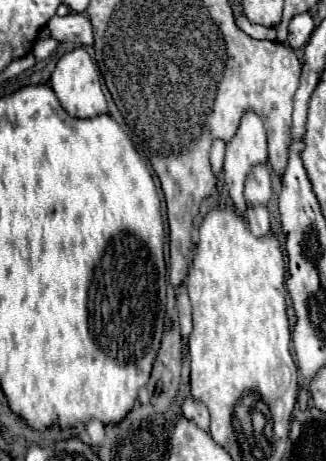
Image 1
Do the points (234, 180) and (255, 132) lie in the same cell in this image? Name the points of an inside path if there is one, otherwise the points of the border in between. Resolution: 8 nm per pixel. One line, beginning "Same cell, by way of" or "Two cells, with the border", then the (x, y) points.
Same cell, by way of (241, 158)

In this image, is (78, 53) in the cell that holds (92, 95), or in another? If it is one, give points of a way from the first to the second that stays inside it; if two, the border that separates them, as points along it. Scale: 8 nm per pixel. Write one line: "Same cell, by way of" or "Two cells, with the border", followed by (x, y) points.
Same cell, by way of (77, 93), (86, 61)

